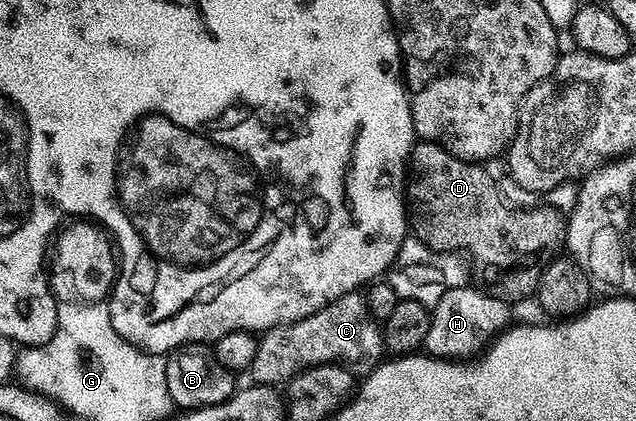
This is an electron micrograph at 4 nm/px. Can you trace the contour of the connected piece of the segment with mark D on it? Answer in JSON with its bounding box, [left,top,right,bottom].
[405,140,565,303]

